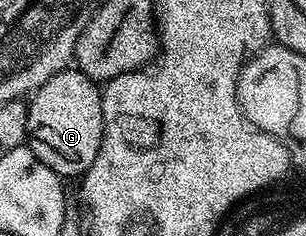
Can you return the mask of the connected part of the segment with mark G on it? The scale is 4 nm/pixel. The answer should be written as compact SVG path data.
M66 68L51 76L33 91L27 105L27 145L62 179L76 179L95 164L101 142L107 133L107 123L101 103L102 87L82 71Z

